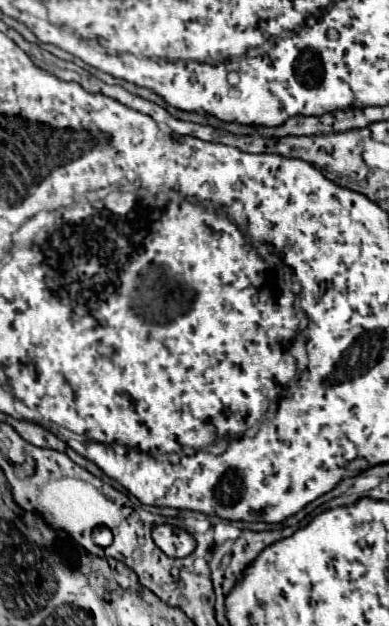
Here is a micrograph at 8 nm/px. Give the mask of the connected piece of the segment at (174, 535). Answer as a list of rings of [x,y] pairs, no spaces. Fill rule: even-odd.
[[[170,524],[156,526],[152,532],[152,538],[154,538],[156,546],[170,558],[184,558],[184,556],[192,554],[196,548],[196,540],[190,532],[178,528],[178,526],[170,526]]]

